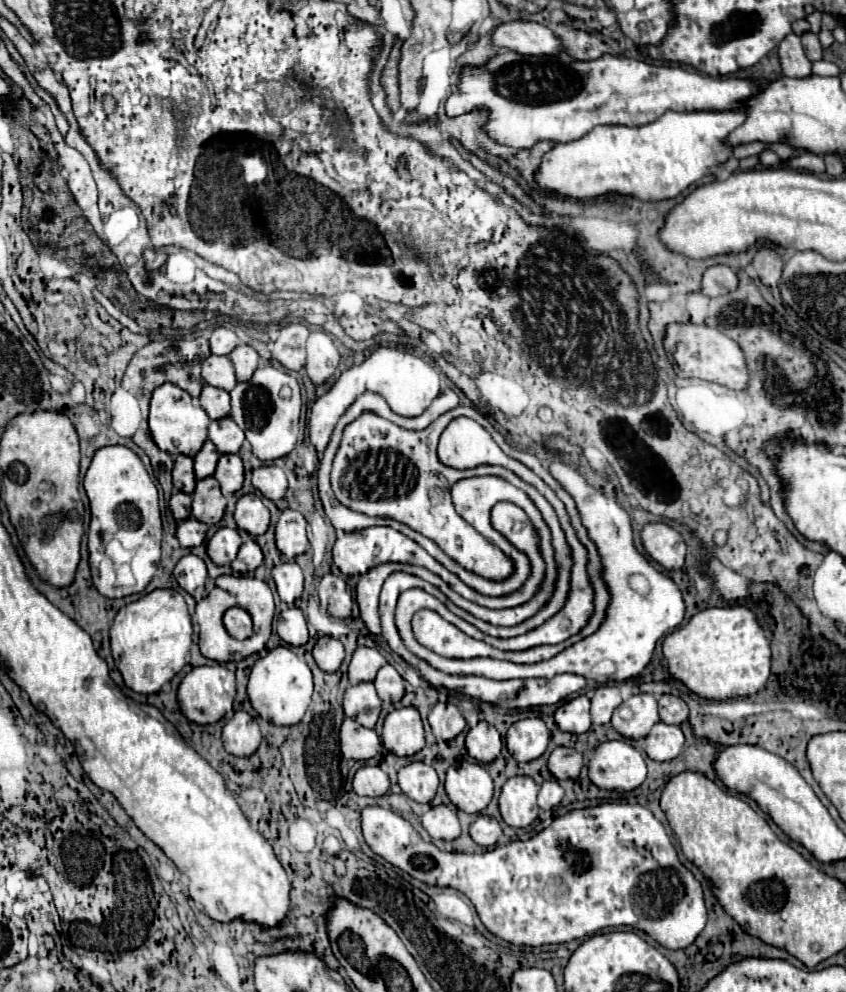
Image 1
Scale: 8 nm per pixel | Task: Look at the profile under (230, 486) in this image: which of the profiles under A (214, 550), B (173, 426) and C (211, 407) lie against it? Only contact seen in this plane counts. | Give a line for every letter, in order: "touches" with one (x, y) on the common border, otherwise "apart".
A: apart
B: apart
C: apart

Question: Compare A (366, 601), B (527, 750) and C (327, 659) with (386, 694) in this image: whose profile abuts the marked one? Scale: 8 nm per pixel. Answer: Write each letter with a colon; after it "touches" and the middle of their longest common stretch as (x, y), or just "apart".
A: apart
B: apart
C: apart

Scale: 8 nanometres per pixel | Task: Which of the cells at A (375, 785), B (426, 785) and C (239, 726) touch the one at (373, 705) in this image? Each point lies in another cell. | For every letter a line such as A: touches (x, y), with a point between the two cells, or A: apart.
A: apart
B: apart
C: apart

